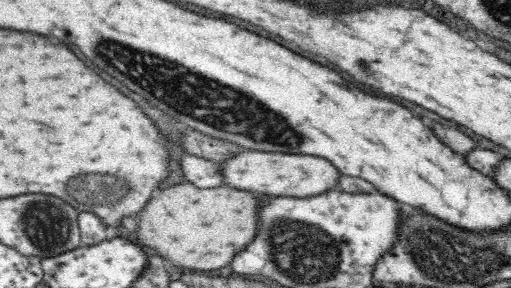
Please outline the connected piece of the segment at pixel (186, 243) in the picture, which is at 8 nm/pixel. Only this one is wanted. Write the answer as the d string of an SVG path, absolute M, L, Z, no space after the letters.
M186 181L158 189L146 207L133 216L135 230L126 234L147 252L170 259L179 272L220 269L254 239L256 211L262 195L250 193L226 185L198 189Z

